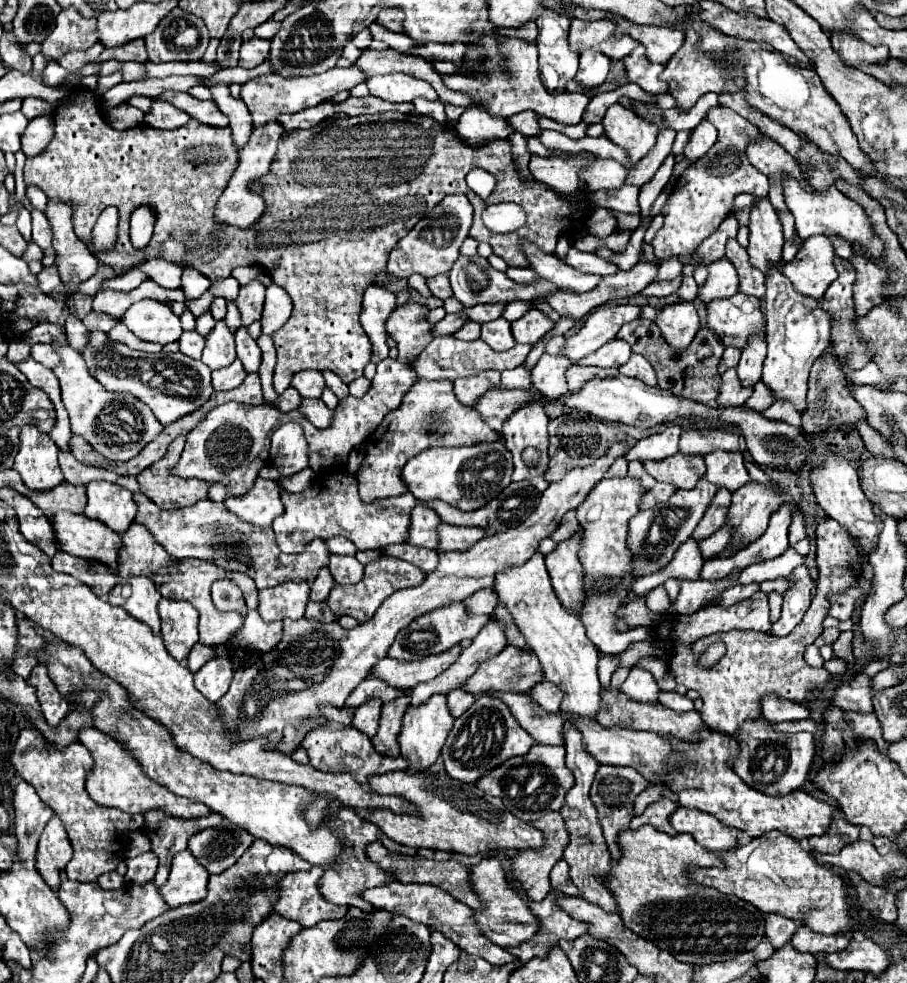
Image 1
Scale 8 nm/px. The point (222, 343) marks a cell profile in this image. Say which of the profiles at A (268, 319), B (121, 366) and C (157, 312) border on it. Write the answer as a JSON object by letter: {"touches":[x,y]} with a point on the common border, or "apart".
{"A":"apart","B":{"touches":[205,364]},"C":"apart"}

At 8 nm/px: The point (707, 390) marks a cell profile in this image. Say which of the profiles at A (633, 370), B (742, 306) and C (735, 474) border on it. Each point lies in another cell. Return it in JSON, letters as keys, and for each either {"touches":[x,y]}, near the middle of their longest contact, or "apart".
{"A":{"touches":[650,364]},"B":{"touches":[716,335]},"C":"apart"}

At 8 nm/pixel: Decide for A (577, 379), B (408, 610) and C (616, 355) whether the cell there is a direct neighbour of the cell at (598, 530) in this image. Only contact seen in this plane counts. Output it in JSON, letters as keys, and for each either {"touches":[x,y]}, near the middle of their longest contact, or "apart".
{"A":"apart","B":{"touches":[589,492]},"C":"apart"}

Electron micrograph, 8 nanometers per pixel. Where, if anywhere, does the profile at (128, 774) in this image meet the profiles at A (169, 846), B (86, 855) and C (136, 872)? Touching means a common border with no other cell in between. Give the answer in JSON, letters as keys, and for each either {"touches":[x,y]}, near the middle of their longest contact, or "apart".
{"A":{"touches":[175,816]},"B":{"touches":[86,787]},"C":"apart"}

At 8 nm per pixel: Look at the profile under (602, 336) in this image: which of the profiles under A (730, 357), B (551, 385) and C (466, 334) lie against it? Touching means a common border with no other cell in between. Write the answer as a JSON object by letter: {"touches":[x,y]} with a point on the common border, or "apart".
{"A":"apart","B":{"touches":[567,357]},"C":"apart"}

